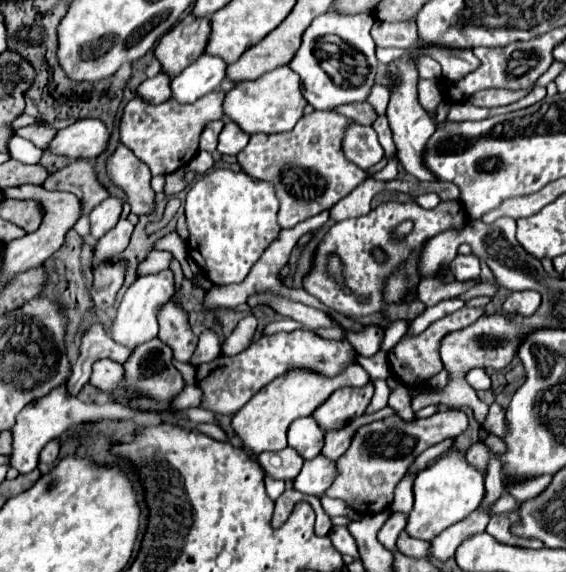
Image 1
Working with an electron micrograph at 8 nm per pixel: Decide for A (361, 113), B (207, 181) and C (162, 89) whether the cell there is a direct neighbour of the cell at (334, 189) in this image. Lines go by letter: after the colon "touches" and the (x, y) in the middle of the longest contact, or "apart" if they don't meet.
A: touches (341, 115)
B: touches (274, 191)
C: apart

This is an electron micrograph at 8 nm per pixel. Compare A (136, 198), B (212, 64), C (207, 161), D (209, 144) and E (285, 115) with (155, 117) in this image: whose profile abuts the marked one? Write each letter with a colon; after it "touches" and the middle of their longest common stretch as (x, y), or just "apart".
A: touches (137, 157)
B: touches (193, 101)
C: touches (191, 159)
D: touches (203, 129)
E: touches (222, 106)

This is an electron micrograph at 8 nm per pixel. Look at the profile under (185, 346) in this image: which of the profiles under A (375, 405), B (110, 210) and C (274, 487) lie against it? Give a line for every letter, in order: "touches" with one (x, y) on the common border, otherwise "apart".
A: apart
B: apart
C: apart

